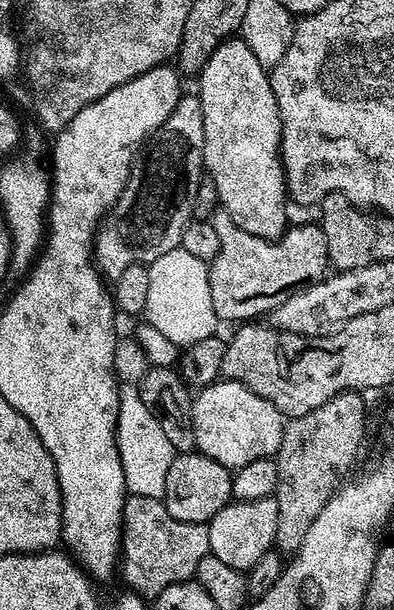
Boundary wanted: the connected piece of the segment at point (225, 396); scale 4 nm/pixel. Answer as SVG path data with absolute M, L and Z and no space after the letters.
M218 379L208 384L206 388L200 389L193 396L193 429L197 443L196 451L202 452L204 456L210 456L212 460L230 470L247 466L264 456L276 457L286 423L286 417L282 416L281 411L275 405L267 402L267 398L259 398L259 394L247 390L247 386L234 380Z

